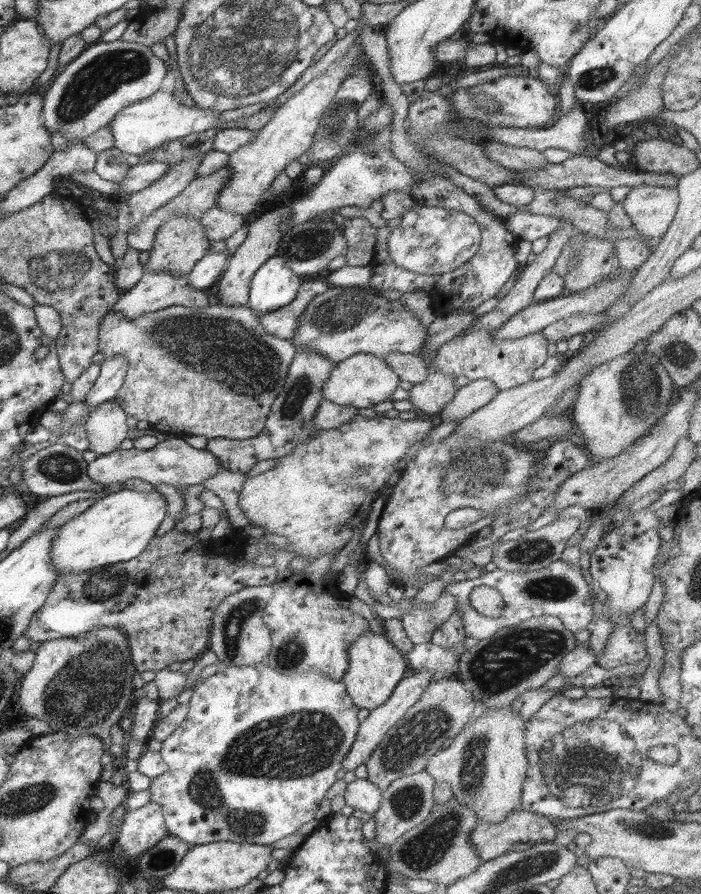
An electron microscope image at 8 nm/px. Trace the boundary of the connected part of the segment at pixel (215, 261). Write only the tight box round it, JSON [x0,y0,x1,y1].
[189,250,228,290]

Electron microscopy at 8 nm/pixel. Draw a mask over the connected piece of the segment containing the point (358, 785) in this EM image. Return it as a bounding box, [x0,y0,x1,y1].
[342,778,383,814]

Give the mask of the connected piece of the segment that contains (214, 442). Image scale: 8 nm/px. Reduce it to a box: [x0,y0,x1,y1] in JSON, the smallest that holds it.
[205,287,458,472]

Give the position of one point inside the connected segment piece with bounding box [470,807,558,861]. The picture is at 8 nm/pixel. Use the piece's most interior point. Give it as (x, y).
(491, 840)

